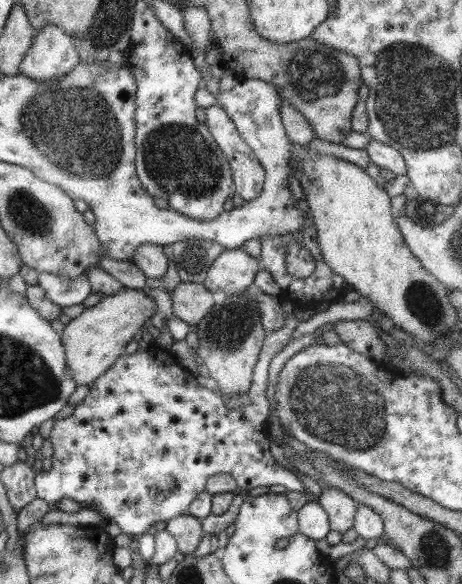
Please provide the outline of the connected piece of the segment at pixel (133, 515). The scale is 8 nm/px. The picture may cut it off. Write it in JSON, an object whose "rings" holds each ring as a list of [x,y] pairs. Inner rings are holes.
{"rings":[[[287,298],[282,299],[281,309],[285,314],[284,326],[282,329],[278,329],[273,333],[268,332],[265,336],[263,349],[261,350],[258,363],[253,372],[251,390],[252,403],[244,407],[229,409],[226,404],[224,404],[222,396],[220,397],[220,395],[210,391],[210,389],[205,389],[197,384],[195,375],[182,367],[170,351],[163,350],[154,345],[152,348],[145,351],[138,350],[132,355],[124,353],[123,356],[114,362],[114,365],[112,365],[106,373],[91,384],[90,393],[86,395],[82,403],[76,405],[71,416],[54,422],[50,437],[48,437],[52,445],[52,468],[46,473],[41,472],[39,475],[36,475],[35,488],[37,489],[37,497],[44,499],[44,501],[50,505],[51,509],[58,509],[58,501],[62,501],[62,499],[74,499],[74,501],[80,503],[82,508],[96,511],[102,520],[116,523],[124,533],[135,539],[142,534],[152,532],[155,523],[158,523],[158,521],[167,522],[178,515],[188,514],[190,504],[192,504],[199,493],[205,490],[206,482],[212,475],[228,473],[237,481],[237,487],[241,489],[250,490],[253,487],[283,485],[287,489],[287,492],[298,491],[300,493],[306,493],[306,488],[304,488],[302,480],[300,480],[292,470],[288,470],[275,462],[274,457],[269,452],[270,441],[266,435],[264,435],[264,423],[266,423],[266,419],[269,418],[268,414],[270,409],[268,398],[266,398],[270,361],[291,342],[291,338],[299,323],[299,320],[294,315],[295,308],[296,305],[292,303],[292,300]]]}

